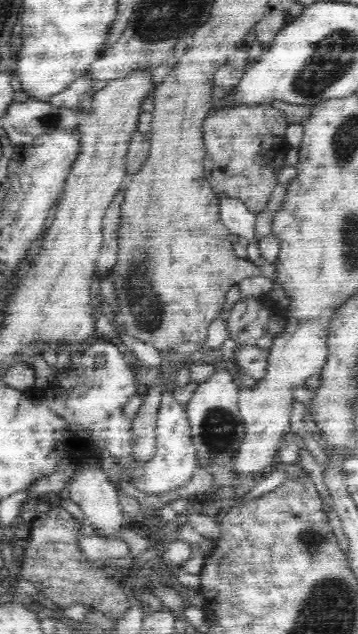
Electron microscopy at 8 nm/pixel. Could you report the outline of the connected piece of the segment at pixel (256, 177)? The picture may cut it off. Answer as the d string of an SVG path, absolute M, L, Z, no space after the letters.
M270 104L229 106L221 110L213 107L202 123L206 181L218 198L236 198L257 216L278 184L279 170L286 165L285 158L291 146L285 140L285 130L290 123Z

